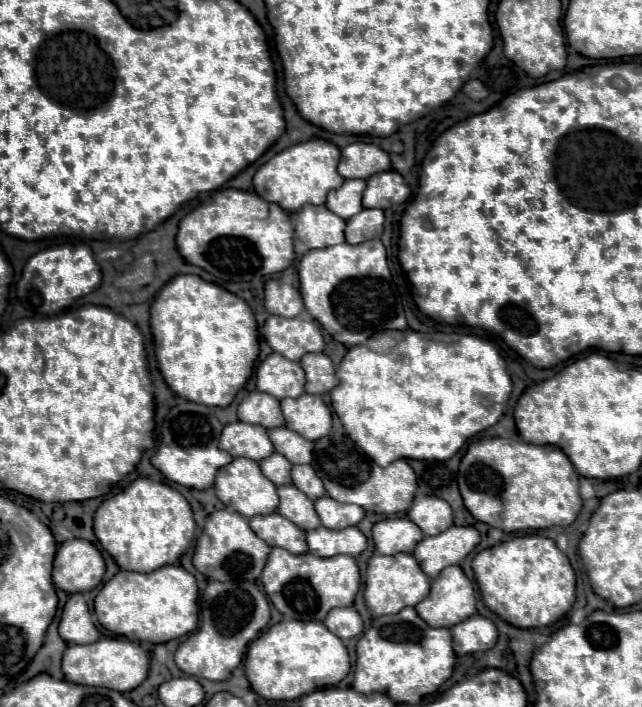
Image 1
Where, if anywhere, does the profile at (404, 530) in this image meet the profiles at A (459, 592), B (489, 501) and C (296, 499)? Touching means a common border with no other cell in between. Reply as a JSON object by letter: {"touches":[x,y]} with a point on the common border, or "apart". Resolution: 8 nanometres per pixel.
{"A":"apart","B":"apart","C":"apart"}

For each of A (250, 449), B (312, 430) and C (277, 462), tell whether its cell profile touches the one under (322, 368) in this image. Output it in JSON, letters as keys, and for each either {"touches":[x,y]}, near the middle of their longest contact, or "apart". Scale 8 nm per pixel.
{"A":"apart","B":{"touches":[313,393]},"C":"apart"}

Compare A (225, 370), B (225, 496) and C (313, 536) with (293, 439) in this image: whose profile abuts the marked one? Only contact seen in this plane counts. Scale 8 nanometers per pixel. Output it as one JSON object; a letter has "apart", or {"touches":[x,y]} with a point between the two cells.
{"A":"apart","B":"apart","C":"apart"}

